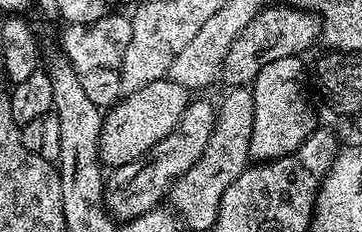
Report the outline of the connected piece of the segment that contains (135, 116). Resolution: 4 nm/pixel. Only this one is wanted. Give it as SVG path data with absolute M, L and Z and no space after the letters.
M167 77L158 81L150 81L150 85L142 85L142 89L127 92L119 103L107 108L104 124L100 130L100 162L105 168L115 169L128 167L144 158L178 121L182 121L182 113L190 102L187 87L178 85L178 81Z

